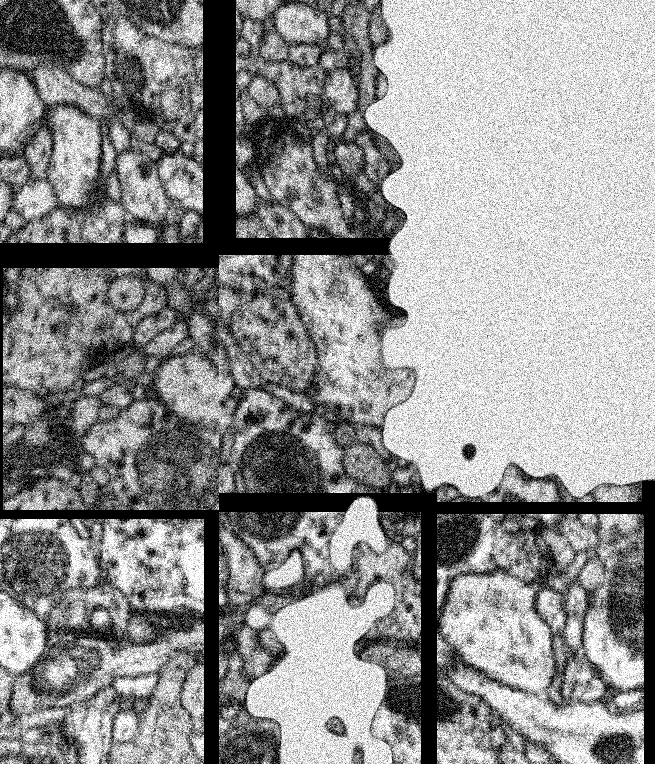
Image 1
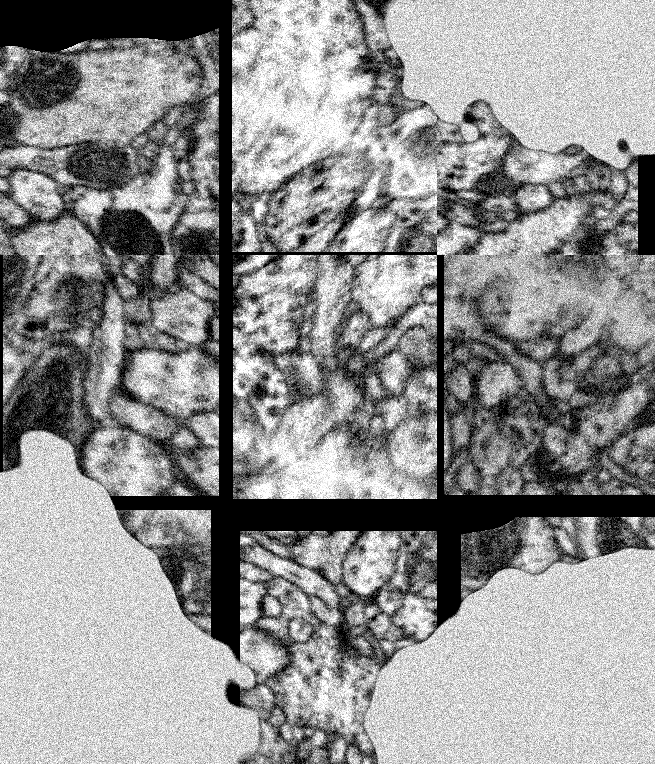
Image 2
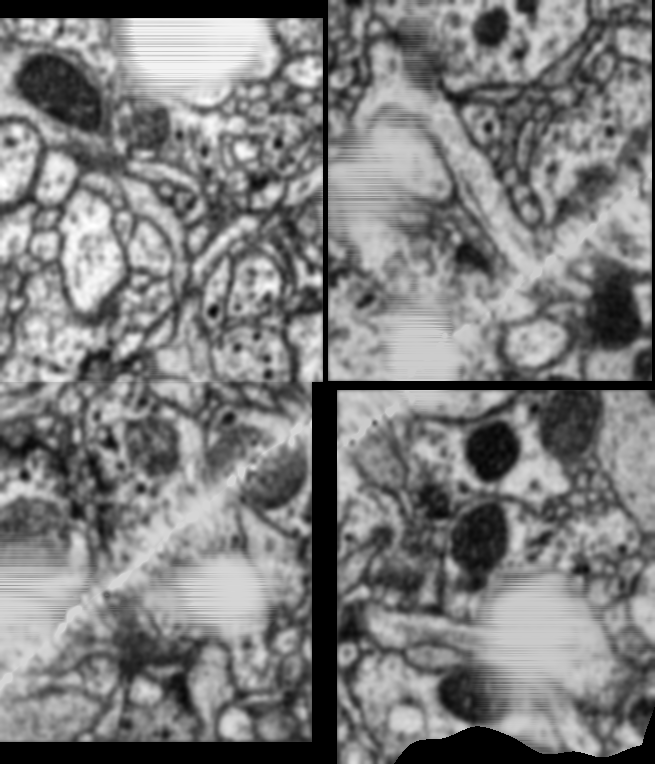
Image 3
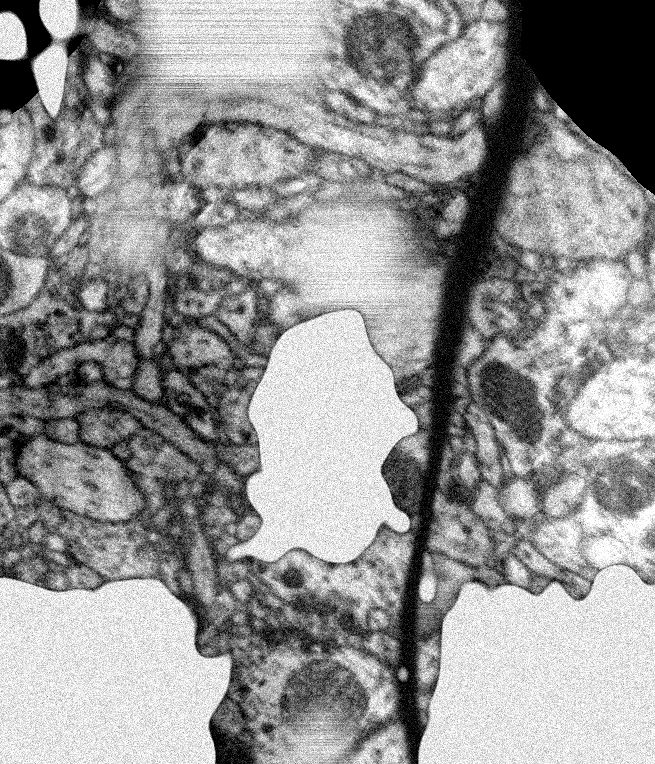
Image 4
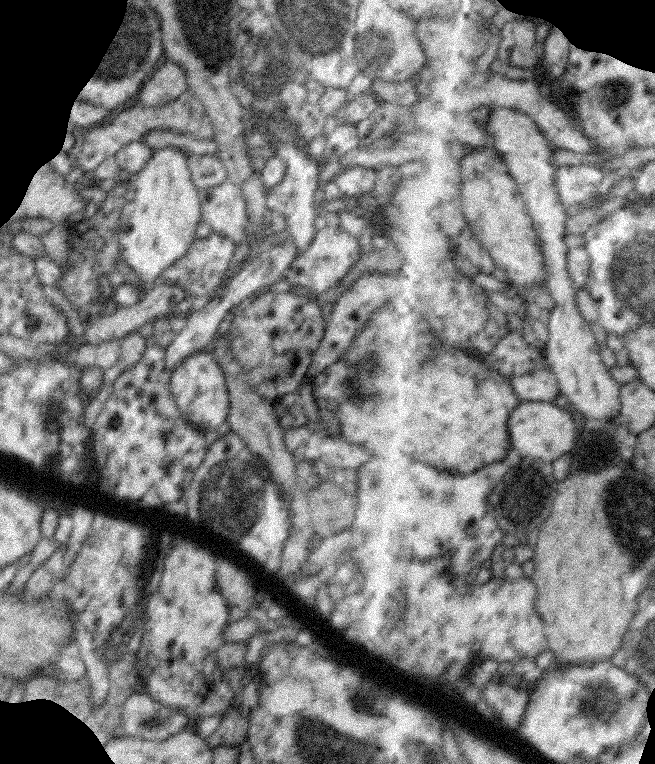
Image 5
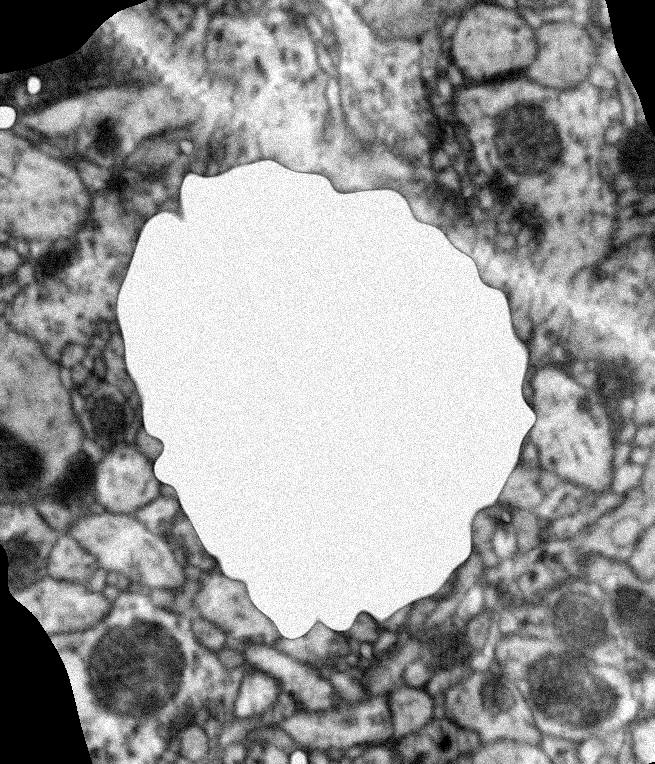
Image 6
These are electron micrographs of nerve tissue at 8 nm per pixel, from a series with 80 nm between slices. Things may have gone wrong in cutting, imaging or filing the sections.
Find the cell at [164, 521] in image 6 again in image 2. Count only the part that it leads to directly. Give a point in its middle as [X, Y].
[16, 216]

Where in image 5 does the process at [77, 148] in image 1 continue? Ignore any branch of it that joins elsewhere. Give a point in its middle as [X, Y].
[158, 223]

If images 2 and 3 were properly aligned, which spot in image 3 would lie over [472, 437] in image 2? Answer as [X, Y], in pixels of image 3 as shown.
[290, 108]

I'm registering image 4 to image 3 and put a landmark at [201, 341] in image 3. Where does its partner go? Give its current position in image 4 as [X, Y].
[217, 438]

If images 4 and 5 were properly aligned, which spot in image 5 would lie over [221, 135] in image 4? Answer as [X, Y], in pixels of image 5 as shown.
[501, 179]

